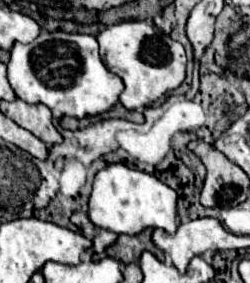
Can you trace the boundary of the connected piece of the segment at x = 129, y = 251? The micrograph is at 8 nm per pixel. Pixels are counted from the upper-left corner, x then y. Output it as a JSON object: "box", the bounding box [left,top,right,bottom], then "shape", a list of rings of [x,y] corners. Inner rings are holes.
{"box":[114,234,160,264],"shape":[[[136,234],[136,236],[118,236],[116,240],[116,246],[114,246],[114,256],[124,262],[124,264],[132,264],[132,262],[138,262],[140,260],[140,254],[144,250],[150,250],[154,254],[160,254],[156,250],[156,246],[152,244],[150,236],[148,234]]]}

